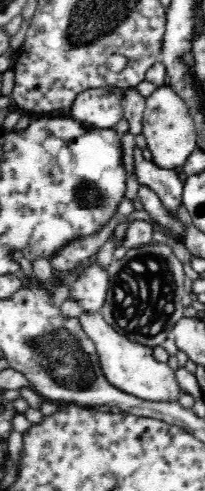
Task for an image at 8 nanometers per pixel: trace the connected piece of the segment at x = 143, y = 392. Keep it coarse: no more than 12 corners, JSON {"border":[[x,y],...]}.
{"border":[[101,312],[78,319],[109,385],[177,402],[175,371]]}

